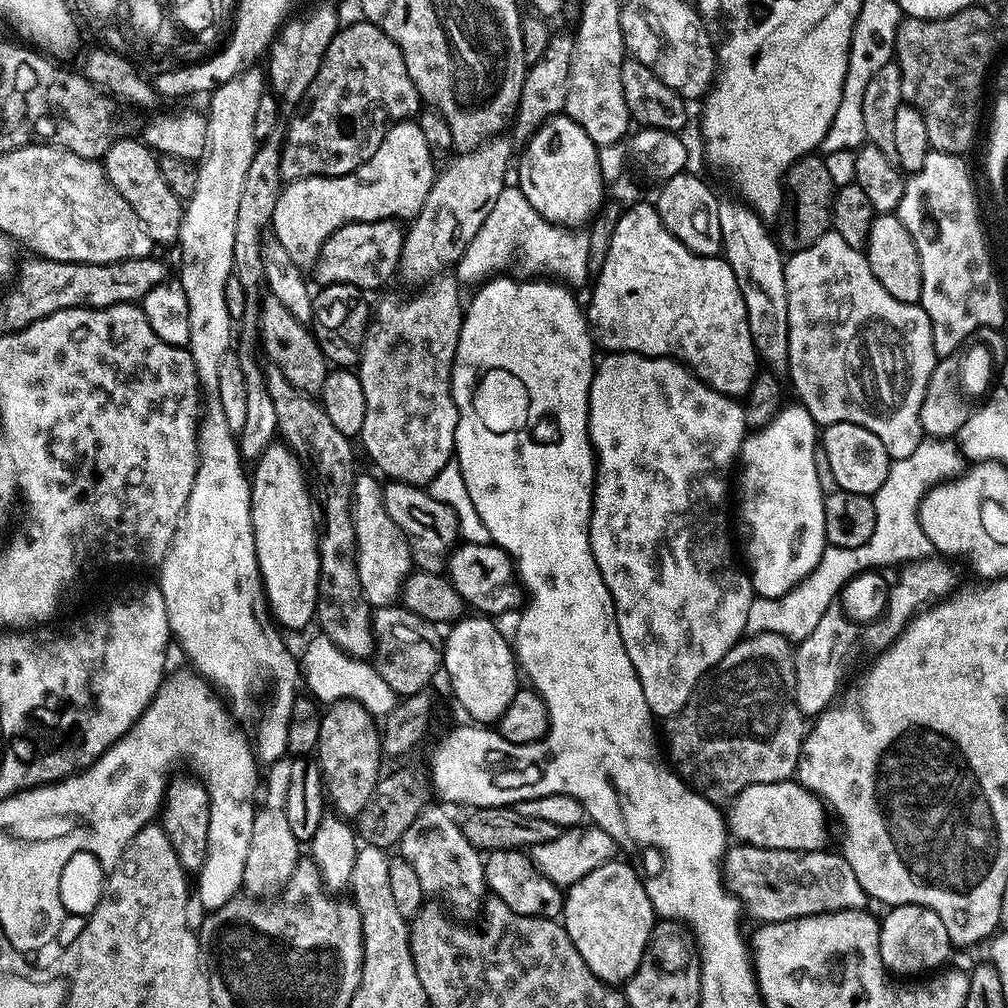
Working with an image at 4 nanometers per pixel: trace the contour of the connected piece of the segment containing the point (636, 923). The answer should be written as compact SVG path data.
M617 858L590 870L586 878L574 882L566 889L562 923L570 942L574 942L574 950L582 954L582 962L590 966L595 976L604 984L623 986L628 983L634 970L638 970L638 962L642 962L642 954L650 942L658 917L656 911L650 906L650 898L646 898L644 884L635 867Z

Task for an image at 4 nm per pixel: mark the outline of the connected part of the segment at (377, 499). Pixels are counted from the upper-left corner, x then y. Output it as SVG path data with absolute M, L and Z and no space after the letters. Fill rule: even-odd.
M357 475L352 521L356 527L356 569L362 594L373 609L395 605L400 599L404 579L413 571L414 565L407 538L402 530L398 530L394 518L386 514L381 481L376 481L372 476Z

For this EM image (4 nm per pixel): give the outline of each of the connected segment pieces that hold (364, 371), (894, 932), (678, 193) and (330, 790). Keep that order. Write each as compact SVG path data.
M444 274L431 282L425 283L424 288L417 296L412 296L409 300L404 300L401 304L384 304L380 308L380 313L375 313L374 322L369 323L368 333L364 335L364 343L359 349L360 368L358 375L362 382L362 394L366 394L366 419L362 421L362 430L358 437L358 444L364 447L364 452L388 475L389 481L400 480L404 484L414 484L417 486L431 485L433 478L442 470L442 466L453 463L456 451L456 427L460 411L452 397L452 364L456 361L456 351L458 350L458 338L460 337L460 327L464 321L462 315L462 302L460 306L461 285L455 275Z
M902 902L887 912L889 913L886 918L881 919L879 954L882 955L883 966L889 973L893 975L918 974L924 971L924 974L928 974L941 969L945 965L943 963L949 958L951 950L954 950L954 945L946 931L946 926L942 923L942 918L939 918L938 914L915 902Z
M685 170L663 181L659 188L660 193L654 197L656 213L670 232L694 254L720 256L724 247L722 226L718 222L720 200L712 193L711 186L692 170Z
M339 700L336 704L327 705L320 718L314 759L320 765L320 779L331 811L341 818L359 816L376 793L376 783L382 778L382 749L377 721L353 700Z

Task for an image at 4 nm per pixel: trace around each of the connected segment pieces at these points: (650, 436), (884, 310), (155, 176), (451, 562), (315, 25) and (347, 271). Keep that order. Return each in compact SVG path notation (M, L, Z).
M609 352L597 363L588 403L588 433L592 449L596 451L596 485L588 527L590 550L616 603L622 646L626 646L626 654L630 654L630 662L634 662L638 682L642 682L642 694L646 694L646 702L656 718L671 718L679 714L709 670L745 635L744 627L754 593L751 575L741 565L740 569L732 557L732 540L728 537L728 471L731 468L733 471L748 431L743 403L711 388L679 360L667 356L639 356L636 352Z
M835 230L823 232L812 244L804 248L796 248L793 256L789 255L784 261L784 273L786 274L786 298L788 299L788 351L793 361L804 367L804 376L800 377L796 390L800 394L799 401L814 418L817 426L827 426L838 422L854 422L882 438L882 446L886 446L889 457L892 460L901 460L909 454L914 454L918 450L921 440L925 439L924 427L920 421L920 411L922 410L922 398L926 394L926 386L938 366L938 357L934 350L934 330L926 310L921 308L919 303L911 304L902 302L878 282L874 270L870 266L867 255L857 245L846 242L842 234Z
M117 138L105 151L102 163L109 182L116 187L118 194L122 194L122 198L126 198L126 202L130 202L134 214L138 214L138 218L146 226L153 245L175 245L180 239L180 227L184 221L184 204L181 197L176 196L170 186L166 186L157 153L143 139Z
M457 543L448 558L446 575L451 580L454 590L458 590L465 605L472 607L473 604L477 613L500 618L503 612L515 613L521 607L522 588L514 575L512 557L494 543Z
M328 4L314 9L309 16L295 16L285 20L283 28L273 40L270 49L272 61L269 62L268 68L266 67L266 76L271 89L273 86L275 95L282 100L284 96L283 103L292 104L291 106L299 105L303 100L310 82L314 82L318 74L320 63L324 61L330 42L337 33L336 12Z
M359 220L343 224L326 238L316 256L317 285L353 284L365 290L382 287L391 276L397 275L405 233L396 220Z

